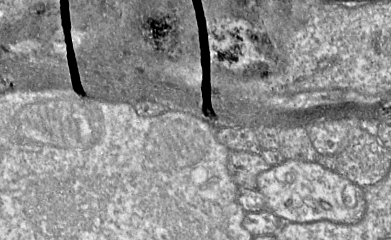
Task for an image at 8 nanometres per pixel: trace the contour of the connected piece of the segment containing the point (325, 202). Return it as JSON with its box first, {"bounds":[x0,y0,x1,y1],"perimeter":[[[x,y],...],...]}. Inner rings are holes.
{"bounds":[257,159,365,224],"perimeter":[[[286,159],[282,164],[271,166],[257,176],[257,189],[265,198],[266,209],[282,223],[325,220],[352,224],[365,214],[364,189],[318,162]]]}

